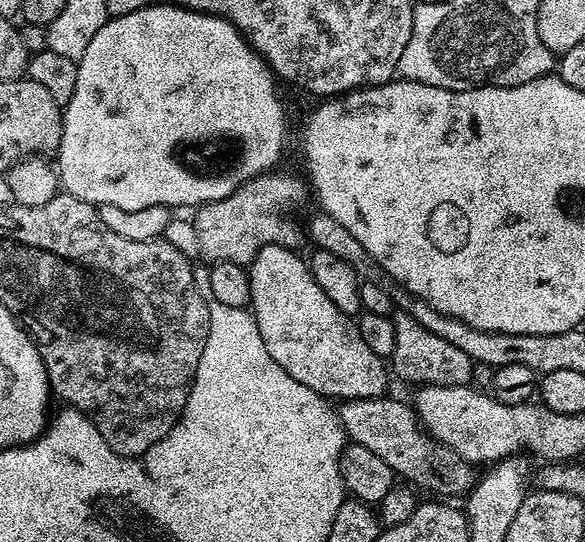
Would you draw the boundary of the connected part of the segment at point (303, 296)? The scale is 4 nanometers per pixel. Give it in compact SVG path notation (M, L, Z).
M266 245L257 251L249 266L249 309L255 315L261 339L265 339L265 351L297 383L305 383L322 397L342 403L384 396L388 392L387 373L389 377L384 358L373 355L365 339L361 339L356 318L343 313L317 287L310 264L299 255L284 245Z

